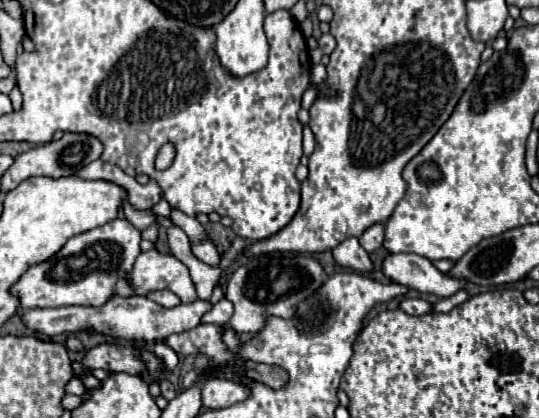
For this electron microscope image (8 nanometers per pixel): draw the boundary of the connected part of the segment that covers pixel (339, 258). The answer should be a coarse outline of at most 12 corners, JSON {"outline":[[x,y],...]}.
{"outline":[[359,239],[333,249],[341,267],[371,271],[371,259]]}

